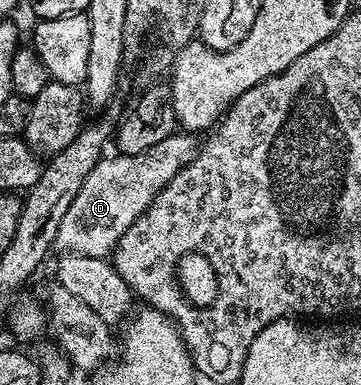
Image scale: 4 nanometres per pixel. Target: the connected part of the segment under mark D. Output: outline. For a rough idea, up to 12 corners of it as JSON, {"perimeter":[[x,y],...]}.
{"perimeter":[[171,133],[142,155],[105,156],[55,248],[107,258],[126,227],[198,152]]}

